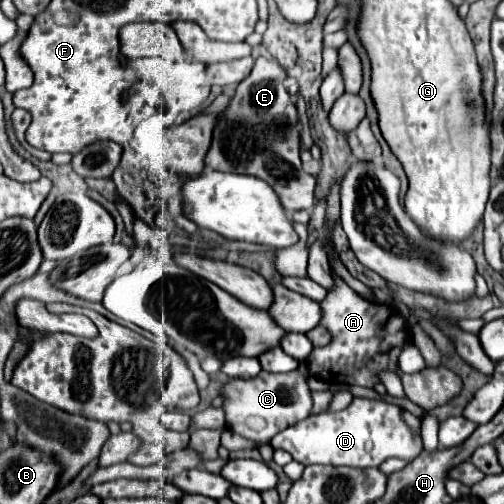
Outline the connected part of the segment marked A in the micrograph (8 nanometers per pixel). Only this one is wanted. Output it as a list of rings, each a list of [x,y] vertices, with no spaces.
[[[333,269],[331,277],[333,287],[327,291],[327,297],[321,303],[323,309],[321,325],[331,331],[333,341],[327,347],[315,347],[311,351],[307,359],[309,373],[327,383],[373,387],[379,381],[377,373],[381,369],[395,371],[399,351],[403,349],[409,337],[409,329],[405,321],[397,315],[393,305],[373,303],[359,297]]]

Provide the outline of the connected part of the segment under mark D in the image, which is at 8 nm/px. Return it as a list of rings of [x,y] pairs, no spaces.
[[[355,397],[343,411],[309,415],[307,419],[287,427],[271,439],[273,449],[283,449],[303,465],[347,465],[347,467],[379,467],[389,457],[413,461],[423,451],[421,435],[411,431],[397,405]]]

